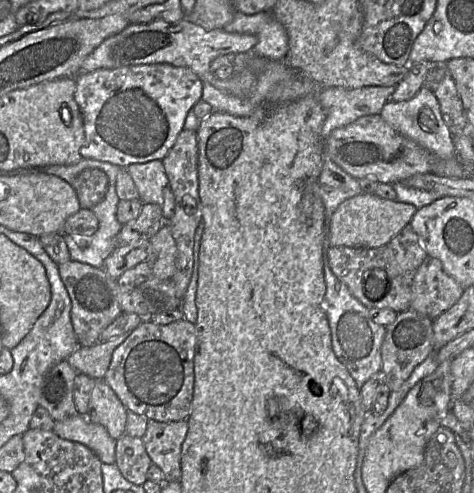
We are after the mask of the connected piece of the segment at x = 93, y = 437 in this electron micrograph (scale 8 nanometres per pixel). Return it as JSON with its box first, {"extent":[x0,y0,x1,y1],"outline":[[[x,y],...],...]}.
{"extent":[52,414,116,463],"outline":[[[77,414],[64,420],[56,421],[54,422],[52,430],[62,439],[78,442],[87,446],[102,463],[115,463],[116,439],[109,435],[107,429],[103,425],[91,422],[86,416]]]}

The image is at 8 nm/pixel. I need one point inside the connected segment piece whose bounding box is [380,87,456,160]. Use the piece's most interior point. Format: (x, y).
(419, 119)

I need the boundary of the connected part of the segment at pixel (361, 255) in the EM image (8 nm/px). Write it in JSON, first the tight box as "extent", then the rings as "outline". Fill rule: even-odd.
{"extent":[327,225,427,313],"outline":[[[410,225],[405,226],[389,243],[378,248],[331,246],[327,251],[328,264],[333,273],[361,304],[368,309],[389,308],[397,313],[410,309],[413,280],[427,255]]]}

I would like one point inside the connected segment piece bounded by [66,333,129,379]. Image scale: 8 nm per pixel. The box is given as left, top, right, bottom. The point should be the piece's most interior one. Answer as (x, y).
(94, 360)

